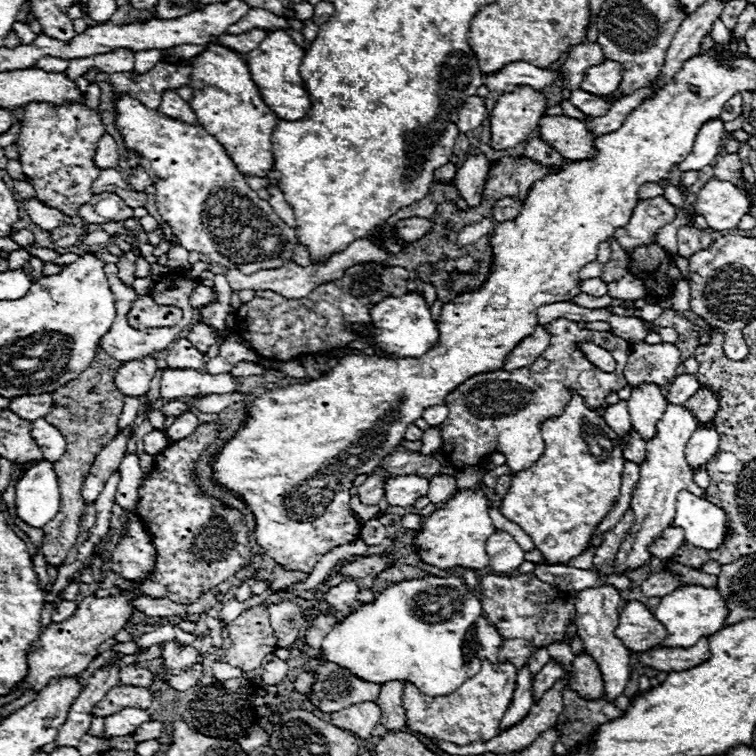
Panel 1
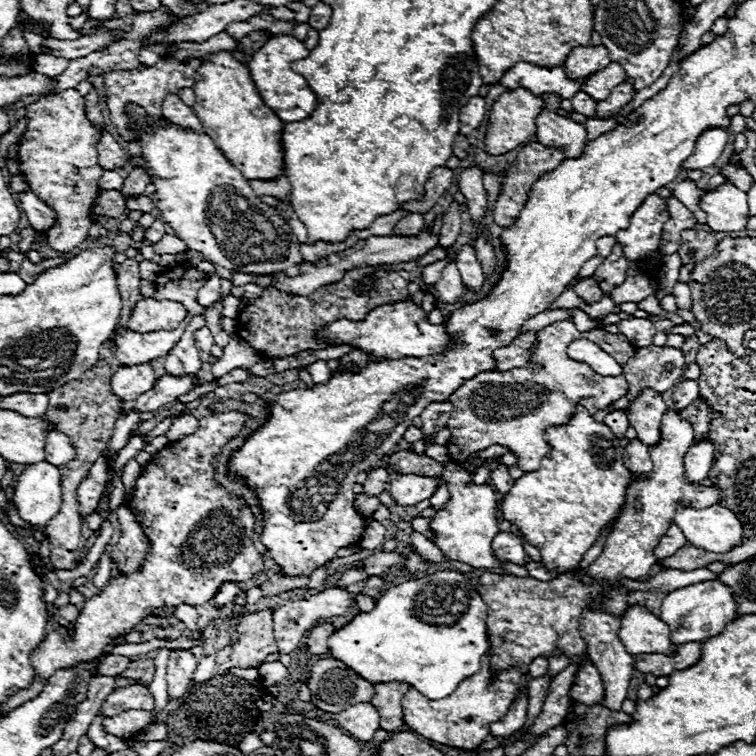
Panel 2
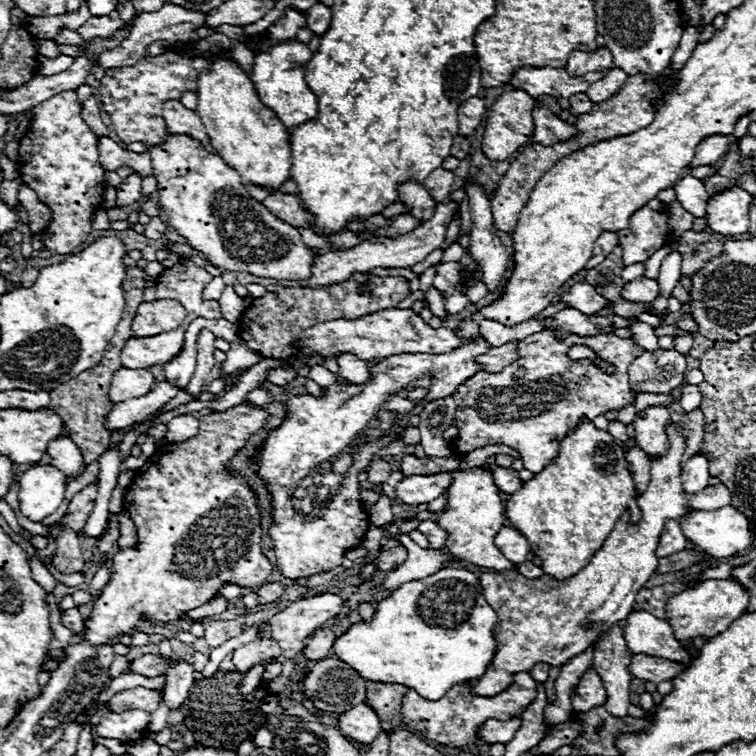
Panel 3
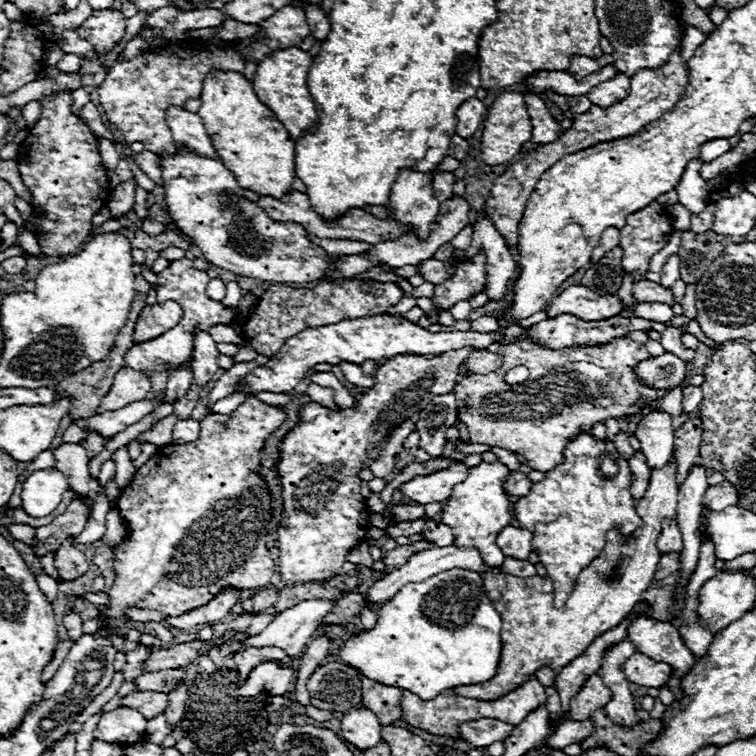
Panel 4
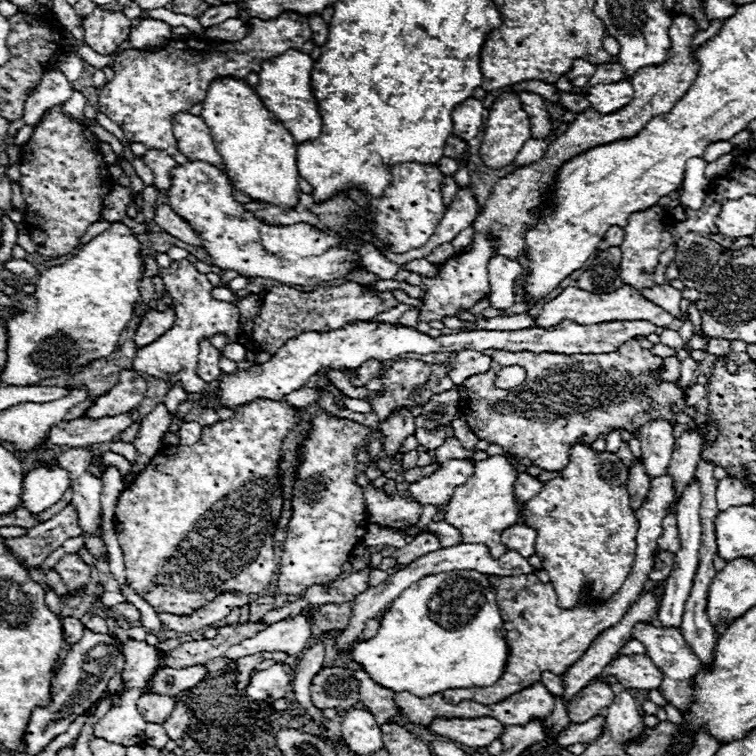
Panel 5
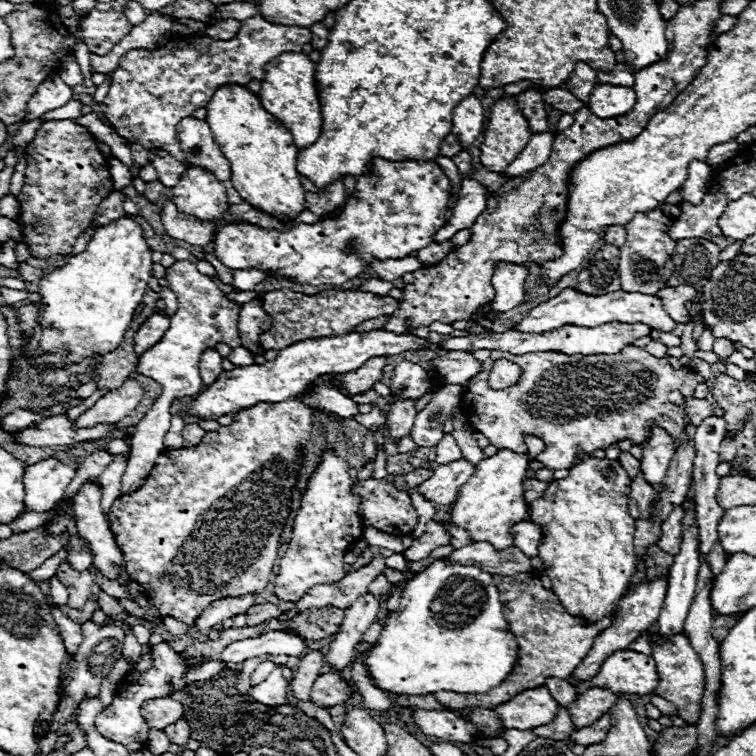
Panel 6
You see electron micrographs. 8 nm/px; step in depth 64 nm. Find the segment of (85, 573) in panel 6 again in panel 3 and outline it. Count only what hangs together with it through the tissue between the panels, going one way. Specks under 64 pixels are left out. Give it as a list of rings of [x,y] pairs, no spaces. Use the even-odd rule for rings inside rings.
[[[62,526],[62,532],[56,538],[56,552],[54,552],[52,562],[62,574],[72,574],[72,572],[82,570],[84,556],[80,552],[80,536],[78,536],[78,532],[70,530],[68,526]]]

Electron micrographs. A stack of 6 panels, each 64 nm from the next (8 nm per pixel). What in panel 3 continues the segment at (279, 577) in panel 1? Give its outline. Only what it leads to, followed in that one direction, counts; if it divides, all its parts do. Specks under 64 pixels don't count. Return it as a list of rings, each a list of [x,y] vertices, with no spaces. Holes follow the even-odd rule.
[[[268,582],[264,586],[258,588],[258,602],[260,604],[268,604],[268,602],[274,602],[276,598],[280,598],[284,594],[284,586],[280,582]]]

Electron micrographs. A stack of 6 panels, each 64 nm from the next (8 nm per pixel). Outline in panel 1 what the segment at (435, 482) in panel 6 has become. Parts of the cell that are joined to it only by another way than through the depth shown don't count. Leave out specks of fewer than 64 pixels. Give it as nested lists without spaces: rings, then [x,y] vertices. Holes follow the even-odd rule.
[[[390,476],[384,480],[384,498],[390,506],[412,506],[420,496],[428,494],[428,480],[420,476]]]

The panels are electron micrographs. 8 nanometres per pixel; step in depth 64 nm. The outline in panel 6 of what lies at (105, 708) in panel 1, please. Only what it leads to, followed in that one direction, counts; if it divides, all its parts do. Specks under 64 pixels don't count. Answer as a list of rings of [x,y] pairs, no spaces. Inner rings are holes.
[[[152,698],[150,702],[142,704],[142,716],[152,728],[158,730],[164,730],[168,724],[176,722],[182,714],[182,704],[172,698]]]

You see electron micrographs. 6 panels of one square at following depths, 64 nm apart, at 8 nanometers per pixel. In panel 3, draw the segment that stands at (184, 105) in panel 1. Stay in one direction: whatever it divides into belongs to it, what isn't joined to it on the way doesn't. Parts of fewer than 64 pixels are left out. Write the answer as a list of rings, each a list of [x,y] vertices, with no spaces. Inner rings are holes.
[[[170,100],[164,106],[164,120],[168,126],[168,132],[174,134],[190,134],[192,138],[200,140],[204,146],[210,146],[206,130],[202,120],[194,110],[188,110],[180,100]]]

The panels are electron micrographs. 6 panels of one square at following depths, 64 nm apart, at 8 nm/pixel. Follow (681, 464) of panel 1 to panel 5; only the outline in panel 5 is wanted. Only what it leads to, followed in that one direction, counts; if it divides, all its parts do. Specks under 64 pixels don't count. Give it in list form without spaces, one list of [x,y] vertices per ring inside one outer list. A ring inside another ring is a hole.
[[[668,474],[652,478],[650,494],[646,496],[646,502],[636,510],[640,528],[638,528],[638,536],[636,536],[636,554],[634,554],[630,574],[628,574],[626,582],[620,586],[620,590],[614,592],[606,602],[592,602],[588,592],[582,590],[580,600],[574,608],[560,610],[556,606],[556,594],[554,594],[554,588],[550,582],[544,584],[534,574],[530,574],[530,576],[494,576],[492,574],[490,586],[496,592],[498,608],[502,610],[502,618],[506,622],[506,638],[510,638],[510,646],[514,646],[514,650],[510,650],[510,666],[506,666],[506,674],[502,674],[502,678],[494,686],[488,686],[482,690],[470,690],[470,688],[446,690],[446,692],[442,692],[444,698],[452,704],[458,704],[460,700],[494,704],[494,702],[500,702],[500,700],[512,696],[514,692],[518,692],[526,686],[538,682],[540,674],[544,670],[562,676],[580,656],[584,656],[584,652],[590,648],[592,640],[600,632],[612,628],[614,624],[618,624],[622,620],[622,616],[628,612],[630,604],[644,592],[648,576],[654,568],[654,554],[658,550],[656,540],[662,534],[662,520],[666,518],[666,514],[672,512],[674,502],[676,502],[676,492],[674,492],[672,478]],[[722,478],[716,486],[716,506],[718,510],[726,510],[730,506],[740,506],[740,504],[752,504],[754,500],[754,490],[740,484],[736,478]]]

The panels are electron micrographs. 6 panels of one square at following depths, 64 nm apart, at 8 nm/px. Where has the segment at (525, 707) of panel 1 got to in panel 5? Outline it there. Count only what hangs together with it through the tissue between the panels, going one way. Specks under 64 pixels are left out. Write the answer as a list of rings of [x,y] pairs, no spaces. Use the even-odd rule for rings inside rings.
[[[436,718],[430,724],[430,732],[436,732],[440,736],[448,736],[454,742],[466,744],[470,748],[484,748],[490,742],[498,740],[504,734],[502,722],[498,722],[496,718],[476,718],[476,720],[442,720]]]

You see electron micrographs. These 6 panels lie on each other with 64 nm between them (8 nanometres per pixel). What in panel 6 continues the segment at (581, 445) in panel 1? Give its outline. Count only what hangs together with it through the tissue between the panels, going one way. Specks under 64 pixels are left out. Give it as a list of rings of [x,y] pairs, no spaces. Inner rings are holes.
[[[578,454],[578,462],[570,468],[570,474],[562,480],[550,482],[544,496],[530,504],[530,522],[540,524],[546,538],[538,546],[538,556],[544,562],[544,572],[552,580],[552,590],[560,604],[574,616],[584,616],[594,622],[606,616],[626,590],[628,580],[636,572],[634,554],[634,518],[628,512],[630,478],[618,460],[592,458],[590,454]]]

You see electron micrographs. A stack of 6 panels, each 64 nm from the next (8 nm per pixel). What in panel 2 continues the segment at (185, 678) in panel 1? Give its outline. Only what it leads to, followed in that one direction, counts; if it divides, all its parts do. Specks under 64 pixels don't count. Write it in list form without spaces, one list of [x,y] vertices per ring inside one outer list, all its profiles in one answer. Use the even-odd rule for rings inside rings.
[[[214,654],[208,656],[208,658],[204,658],[204,660],[196,666],[196,670],[194,670],[194,674],[192,674],[192,684],[200,684],[200,682],[212,678],[212,672],[214,672]]]

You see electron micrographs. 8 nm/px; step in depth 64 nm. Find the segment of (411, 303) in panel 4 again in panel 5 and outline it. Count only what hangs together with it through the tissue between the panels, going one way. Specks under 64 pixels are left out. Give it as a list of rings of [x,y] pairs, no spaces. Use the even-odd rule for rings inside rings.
[[[399,303],[396,307],[378,314],[376,317],[372,318],[372,321],[395,324],[398,322],[400,316],[410,308],[411,306],[409,305]]]

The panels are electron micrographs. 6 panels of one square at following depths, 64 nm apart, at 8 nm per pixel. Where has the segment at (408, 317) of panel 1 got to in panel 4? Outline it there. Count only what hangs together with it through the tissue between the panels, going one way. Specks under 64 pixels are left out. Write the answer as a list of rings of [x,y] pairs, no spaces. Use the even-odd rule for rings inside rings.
[[[376,314],[370,318],[356,318],[356,320],[342,320],[330,326],[316,326],[306,328],[294,338],[290,338],[282,350],[272,356],[264,366],[252,370],[248,376],[240,380],[242,386],[248,388],[248,394],[254,392],[290,392],[296,384],[314,370],[316,364],[340,364],[342,360],[348,362],[364,362],[376,360],[384,362],[396,354],[442,354],[448,350],[458,350],[464,346],[474,346],[478,350],[486,350],[492,340],[500,340],[498,334],[480,334],[480,332],[428,332],[416,322],[406,320],[402,314]]]

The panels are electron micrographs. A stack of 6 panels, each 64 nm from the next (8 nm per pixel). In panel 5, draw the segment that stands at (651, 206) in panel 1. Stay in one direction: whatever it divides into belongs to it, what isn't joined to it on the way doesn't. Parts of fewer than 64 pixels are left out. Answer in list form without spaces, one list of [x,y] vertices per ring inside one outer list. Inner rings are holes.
[[[652,206],[650,210],[642,210],[642,214],[630,214],[630,222],[624,228],[624,242],[620,246],[622,250],[622,262],[620,262],[620,278],[624,284],[630,284],[636,290],[654,286],[652,272],[658,264],[658,256],[674,244],[674,238],[668,232],[668,214],[662,206]]]

